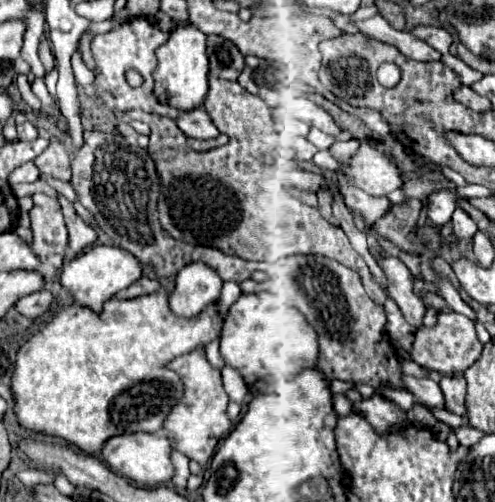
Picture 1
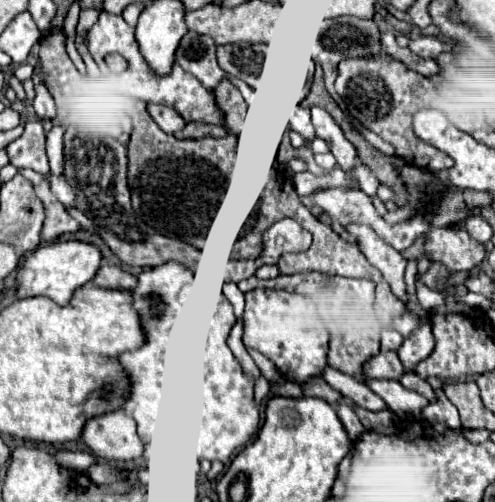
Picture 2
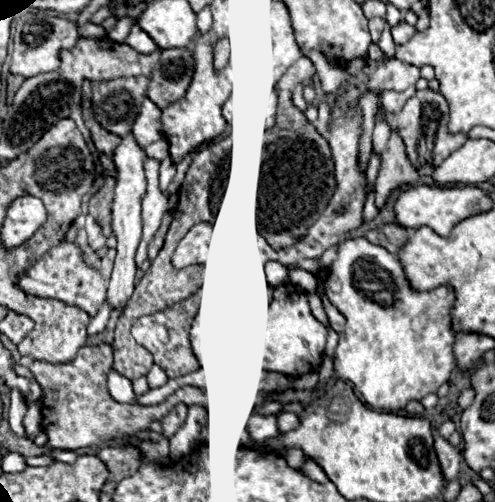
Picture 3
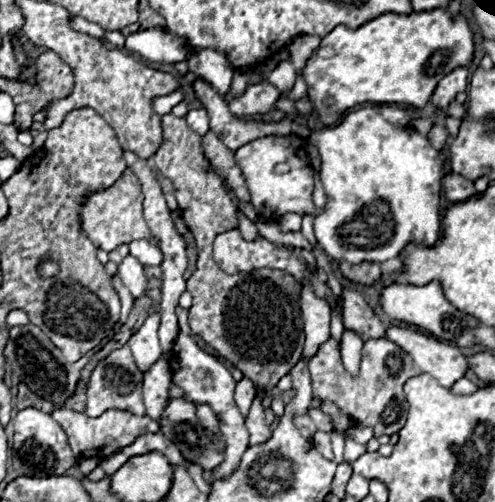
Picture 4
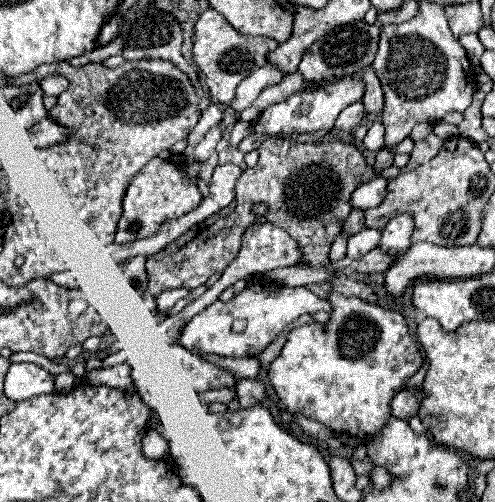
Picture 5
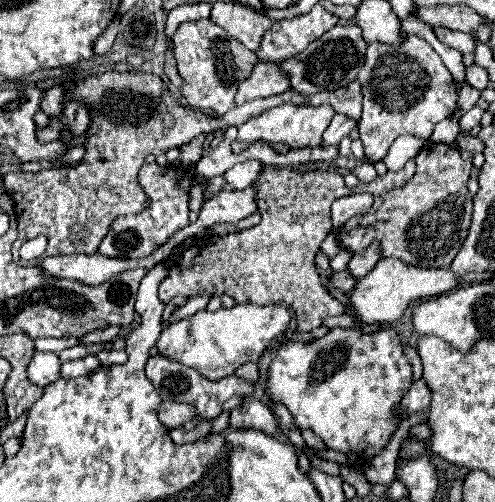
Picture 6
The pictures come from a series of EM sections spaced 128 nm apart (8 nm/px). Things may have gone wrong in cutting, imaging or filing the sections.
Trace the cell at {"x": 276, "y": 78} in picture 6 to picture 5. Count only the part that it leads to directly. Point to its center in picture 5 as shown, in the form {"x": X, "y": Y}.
{"x": 248, "y": 90}

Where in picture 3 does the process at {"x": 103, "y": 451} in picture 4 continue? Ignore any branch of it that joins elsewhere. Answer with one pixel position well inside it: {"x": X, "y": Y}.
{"x": 43, "y": 100}

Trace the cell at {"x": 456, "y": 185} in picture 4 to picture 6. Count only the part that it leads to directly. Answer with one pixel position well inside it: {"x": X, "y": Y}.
{"x": 419, "y": 397}

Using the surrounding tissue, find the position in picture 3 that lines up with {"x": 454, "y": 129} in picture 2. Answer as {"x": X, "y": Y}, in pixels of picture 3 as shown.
{"x": 0, "y": 229}

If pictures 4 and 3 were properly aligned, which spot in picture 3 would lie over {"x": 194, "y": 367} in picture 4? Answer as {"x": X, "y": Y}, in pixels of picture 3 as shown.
{"x": 195, "y": 130}

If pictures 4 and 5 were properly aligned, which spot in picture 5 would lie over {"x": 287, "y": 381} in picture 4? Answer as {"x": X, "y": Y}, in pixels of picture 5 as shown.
{"x": 370, "y": 153}

